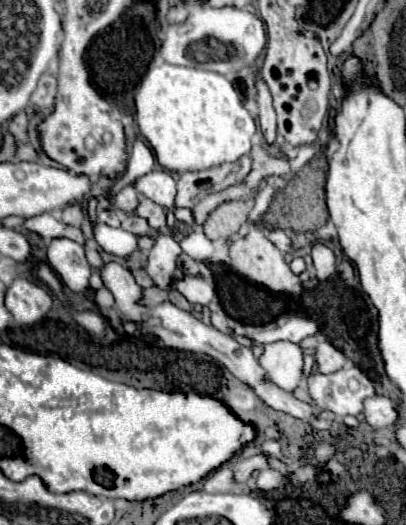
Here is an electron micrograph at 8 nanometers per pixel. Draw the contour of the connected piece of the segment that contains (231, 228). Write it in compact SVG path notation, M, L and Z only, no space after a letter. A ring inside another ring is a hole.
M233 200L233 202L225 202L219 208L215 208L205 224L205 236L209 240L229 240L233 238L241 226L247 222L247 216L253 208L253 200Z

